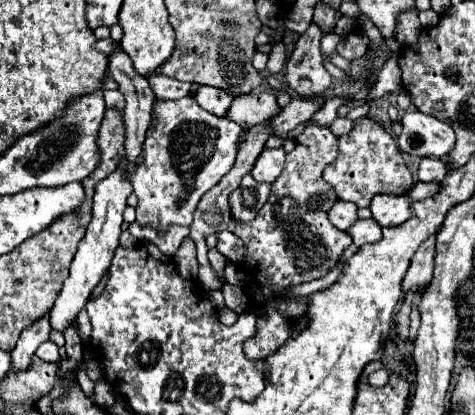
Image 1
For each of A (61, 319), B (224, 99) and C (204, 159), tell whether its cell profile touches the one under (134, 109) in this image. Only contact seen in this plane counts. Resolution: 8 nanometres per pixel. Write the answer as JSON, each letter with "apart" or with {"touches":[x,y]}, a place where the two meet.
{"A":{"touches":[128,160]},"B":"apart","C":{"touches":[149,126]}}

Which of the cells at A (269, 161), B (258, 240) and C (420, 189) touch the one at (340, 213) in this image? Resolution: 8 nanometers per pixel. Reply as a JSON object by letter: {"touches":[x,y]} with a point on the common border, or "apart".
{"A":"apart","B":{"touches":[329,218]},"C":"apart"}

